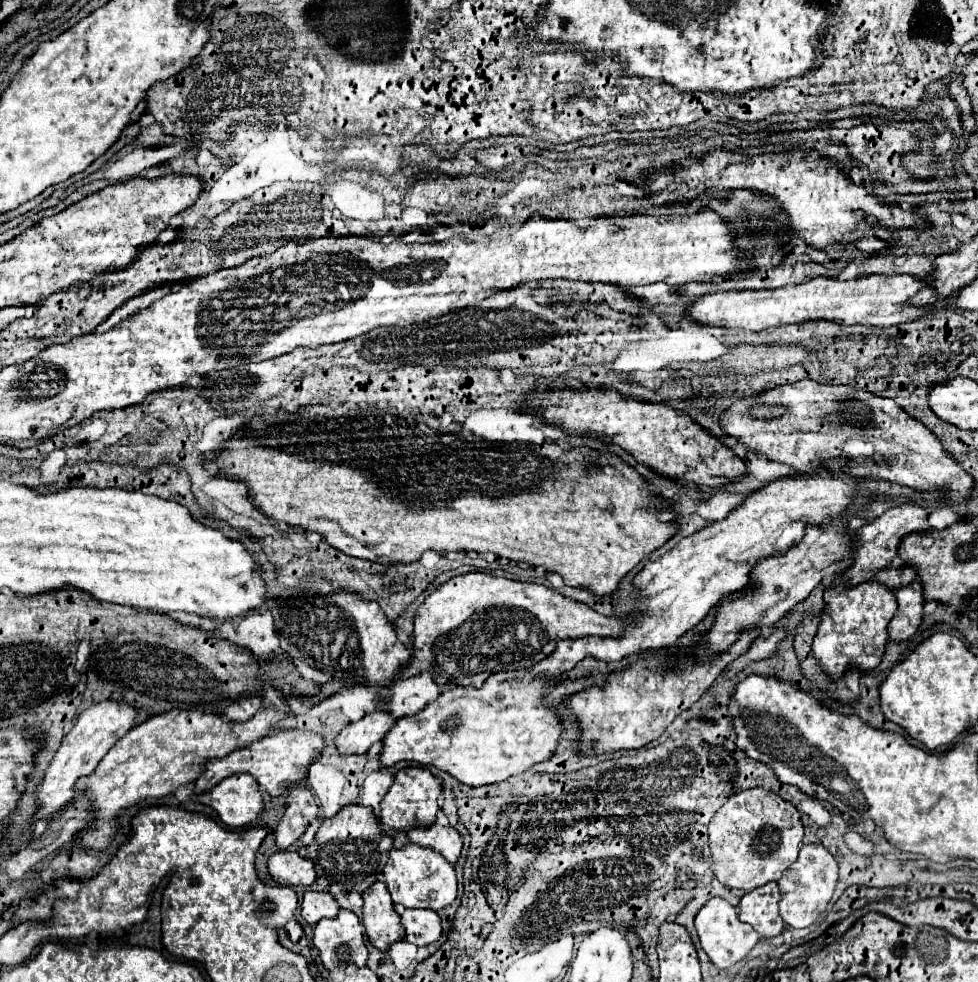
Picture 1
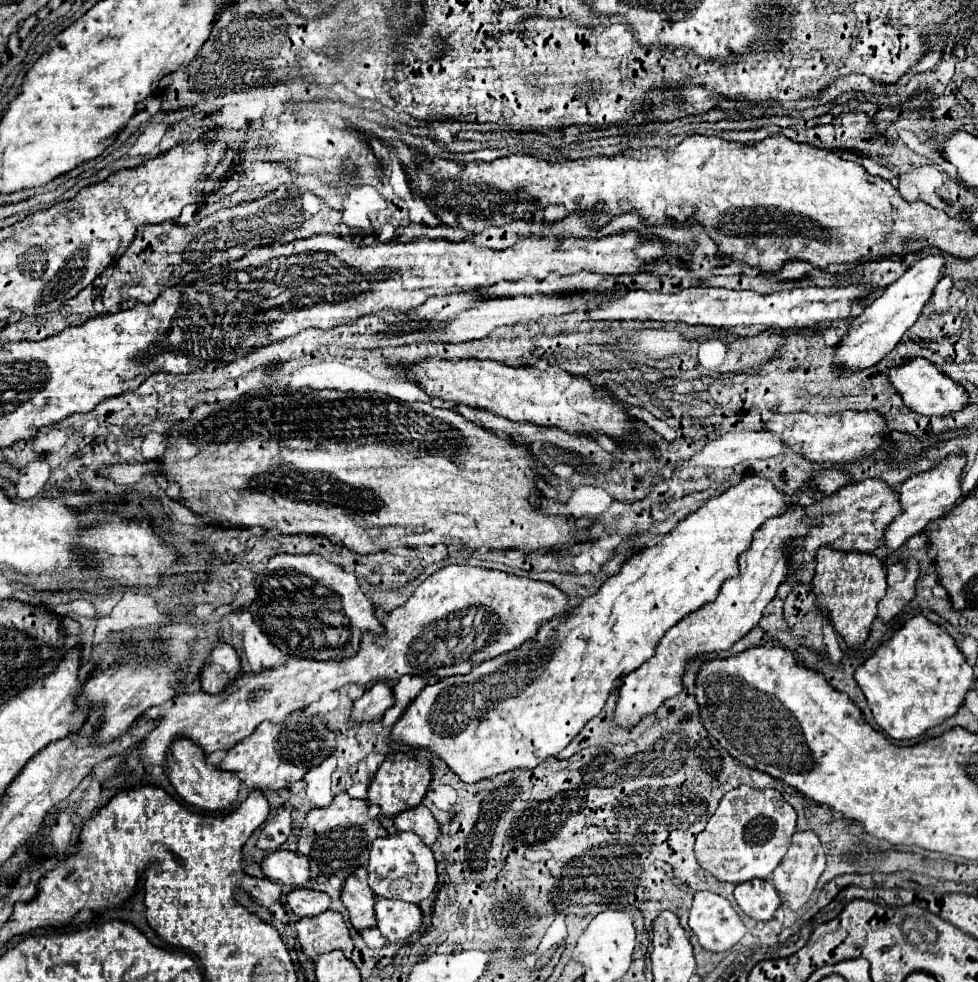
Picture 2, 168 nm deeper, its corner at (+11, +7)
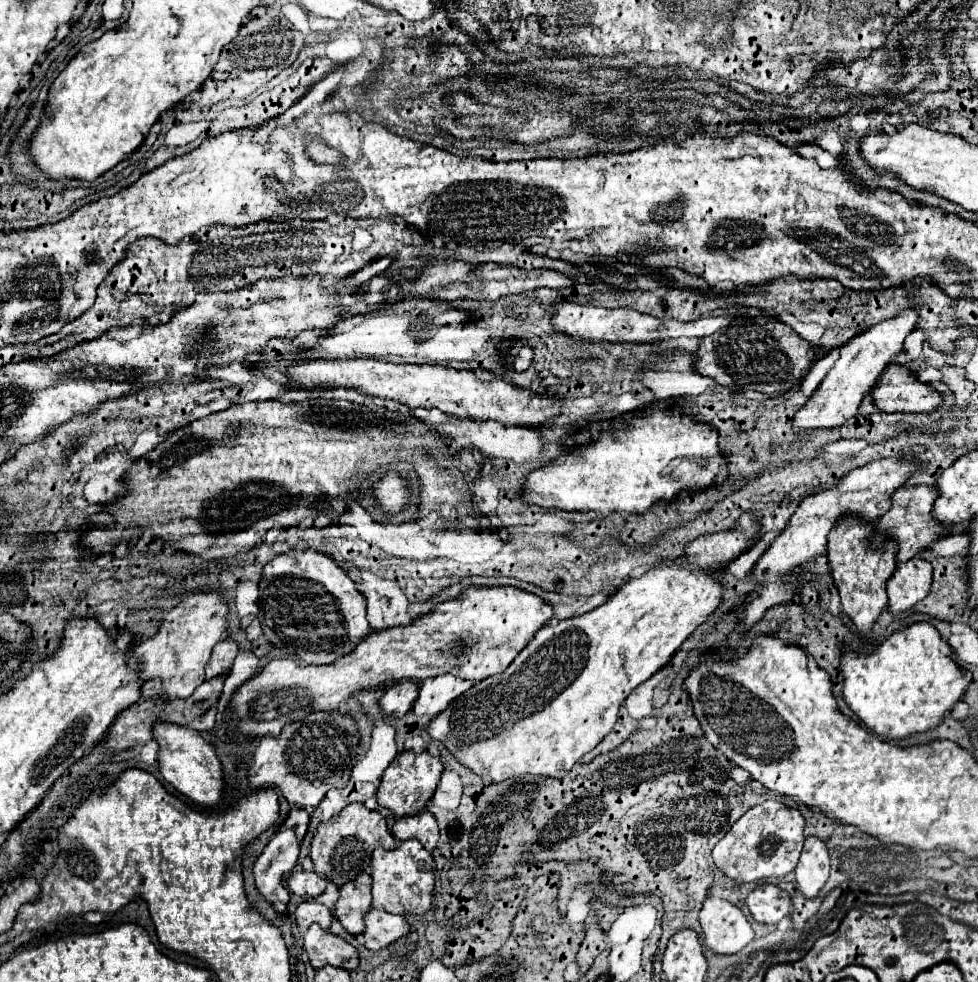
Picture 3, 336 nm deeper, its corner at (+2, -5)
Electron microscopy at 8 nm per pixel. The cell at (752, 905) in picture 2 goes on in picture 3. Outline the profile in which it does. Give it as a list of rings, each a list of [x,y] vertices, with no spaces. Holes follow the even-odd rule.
[[[760,884],[754,888],[748,898],[746,906],[756,922],[762,924],[776,924],[784,916],[790,914],[790,894],[776,884]]]

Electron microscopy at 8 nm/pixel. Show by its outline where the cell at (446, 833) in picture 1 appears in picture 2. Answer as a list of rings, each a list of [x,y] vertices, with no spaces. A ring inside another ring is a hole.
[[[423,804],[397,814],[395,816],[395,828],[401,832],[415,832],[427,846],[431,846],[441,834],[439,822],[433,818],[431,810]]]

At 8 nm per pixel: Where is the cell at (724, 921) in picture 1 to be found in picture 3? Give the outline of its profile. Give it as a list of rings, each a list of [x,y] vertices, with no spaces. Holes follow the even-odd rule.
[[[722,898],[704,900],[700,924],[706,946],[716,954],[736,954],[754,940],[754,930],[744,912]]]

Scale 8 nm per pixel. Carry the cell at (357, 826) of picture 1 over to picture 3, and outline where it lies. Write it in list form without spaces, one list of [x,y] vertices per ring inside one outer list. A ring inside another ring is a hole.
[[[354,802],[354,804],[348,804],[340,814],[332,816],[330,820],[318,826],[318,832],[310,846],[310,858],[314,862],[316,874],[332,880],[336,886],[342,886],[354,880],[358,872],[370,870],[370,856],[374,848],[382,846],[392,850],[394,844],[396,844],[394,836],[388,832],[388,826],[382,814],[376,810],[364,808],[364,804]]]

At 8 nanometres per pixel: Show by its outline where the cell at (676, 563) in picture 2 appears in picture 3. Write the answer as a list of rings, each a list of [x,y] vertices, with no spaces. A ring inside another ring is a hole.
[[[744,514],[734,530],[702,536],[686,546],[682,564],[662,564],[640,578],[628,580],[608,598],[608,602],[578,618],[560,622],[550,620],[550,624],[534,634],[530,644],[514,658],[506,672],[490,676],[490,680],[482,680],[464,692],[454,704],[450,704],[450,708],[430,722],[428,734],[434,740],[440,740],[460,764],[484,778],[486,784],[502,782],[520,774],[566,776],[572,766],[614,728],[618,708],[626,696],[666,666],[680,644],[718,608],[722,586],[710,576],[710,570],[716,572],[718,564],[730,562],[754,546],[758,532],[758,520],[754,520],[752,514]]]

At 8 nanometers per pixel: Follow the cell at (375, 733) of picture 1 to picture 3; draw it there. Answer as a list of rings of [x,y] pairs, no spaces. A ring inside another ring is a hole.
[[[404,680],[404,682],[394,684],[380,698],[380,708],[382,708],[382,712],[386,716],[400,718],[400,716],[404,716],[412,708],[416,698],[418,698],[418,684],[412,682],[412,680]]]

